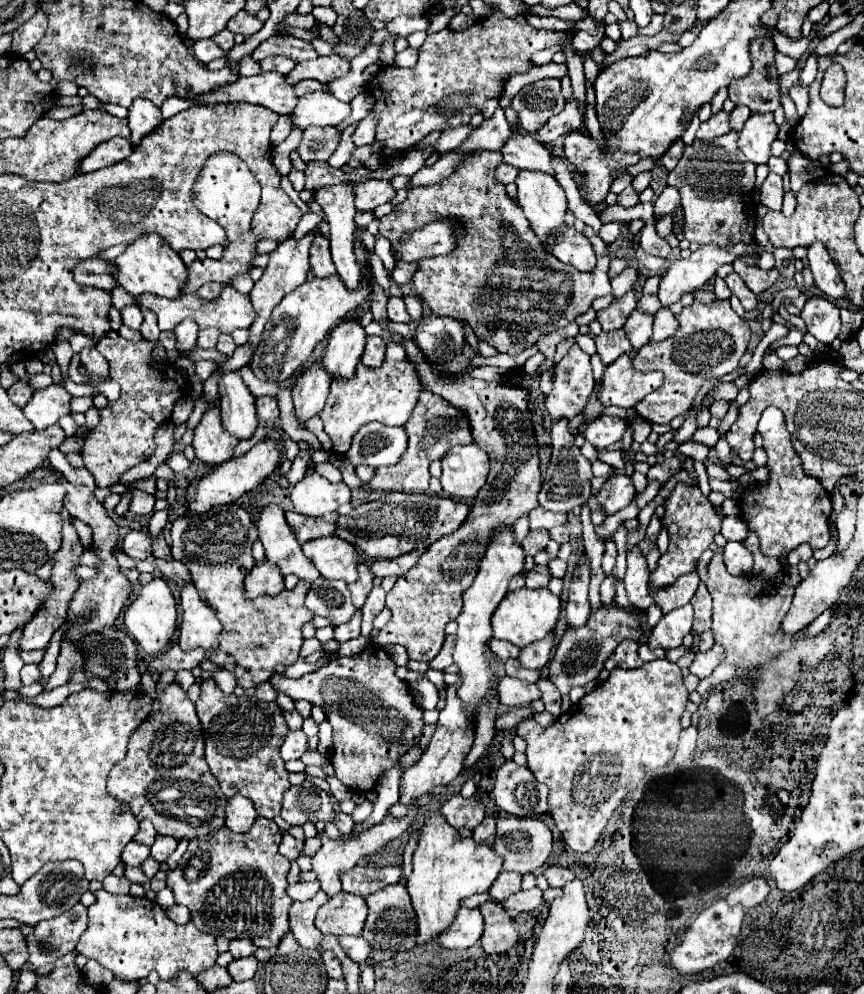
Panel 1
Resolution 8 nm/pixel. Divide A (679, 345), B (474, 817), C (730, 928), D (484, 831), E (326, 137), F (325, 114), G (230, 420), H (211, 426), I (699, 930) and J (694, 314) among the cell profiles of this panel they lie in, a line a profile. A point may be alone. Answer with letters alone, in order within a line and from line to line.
A J
B
C I
D
E
F
G
H

